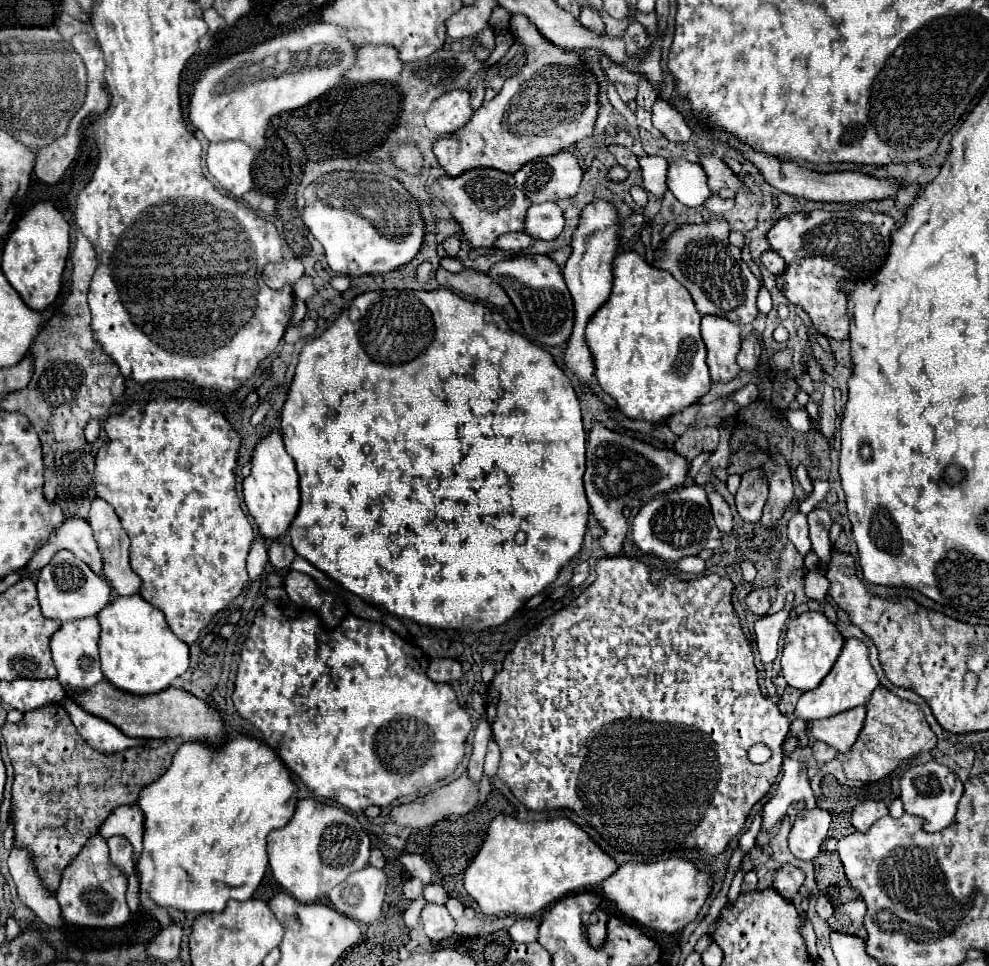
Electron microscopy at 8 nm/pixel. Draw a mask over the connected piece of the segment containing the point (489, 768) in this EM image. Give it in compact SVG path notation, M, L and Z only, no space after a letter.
M492 736L490 742L488 742L488 752L486 752L486 760L484 760L484 774L486 774L490 780L496 776L498 762L500 762L500 748L498 748L494 736Z

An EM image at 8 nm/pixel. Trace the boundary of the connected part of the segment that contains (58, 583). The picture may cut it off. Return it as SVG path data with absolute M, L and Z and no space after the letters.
M70 550L56 552L52 562L40 570L36 586L38 586L38 602L42 608L42 614L46 618L54 618L62 622L98 614L106 606L110 596L110 586L106 584L106 580L96 576L88 568L88 564L78 560Z

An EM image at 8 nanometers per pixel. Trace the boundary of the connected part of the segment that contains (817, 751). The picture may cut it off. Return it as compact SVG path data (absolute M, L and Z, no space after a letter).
M814 742L810 748L812 748L814 760L818 760L818 762L828 762L828 760L832 760L832 758L838 756L838 752L834 748L826 746L824 742Z

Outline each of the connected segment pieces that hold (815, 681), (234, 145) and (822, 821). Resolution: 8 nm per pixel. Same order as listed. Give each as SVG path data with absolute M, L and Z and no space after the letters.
M804 612L792 618L784 640L786 642L782 650L782 676L788 682L788 686L794 686L802 692L814 690L822 682L822 678L834 666L844 644L844 636L822 612Z
M218 142L210 144L206 152L206 164L218 184L240 198L254 188L252 180L254 152L244 142Z
M804 808L798 812L788 842L790 850L800 860L814 860L826 840L830 828L830 814L822 808Z

